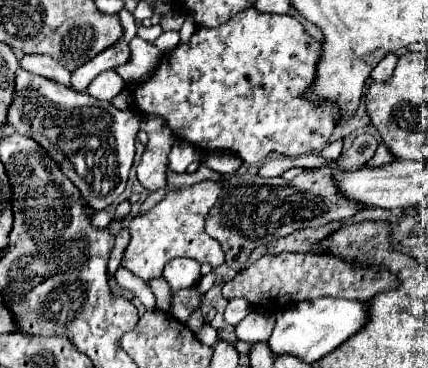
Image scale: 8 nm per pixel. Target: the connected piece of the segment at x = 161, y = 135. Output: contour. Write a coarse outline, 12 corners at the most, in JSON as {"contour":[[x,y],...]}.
{"contour":[[157,115],[143,117],[149,141],[137,179],[152,193],[167,187],[175,136]]}

